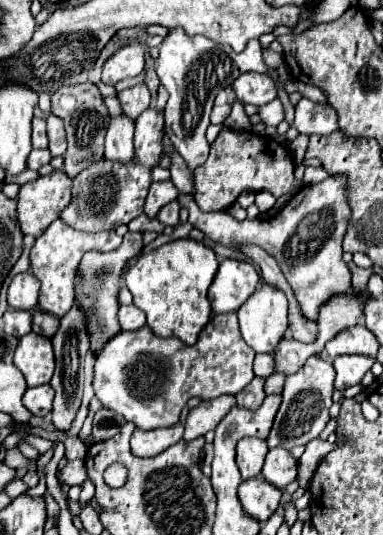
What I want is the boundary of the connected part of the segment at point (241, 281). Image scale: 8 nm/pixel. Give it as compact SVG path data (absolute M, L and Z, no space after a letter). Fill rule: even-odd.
M225 259L209 287L209 301L213 313L237 311L255 291L259 283L259 273L247 261Z

